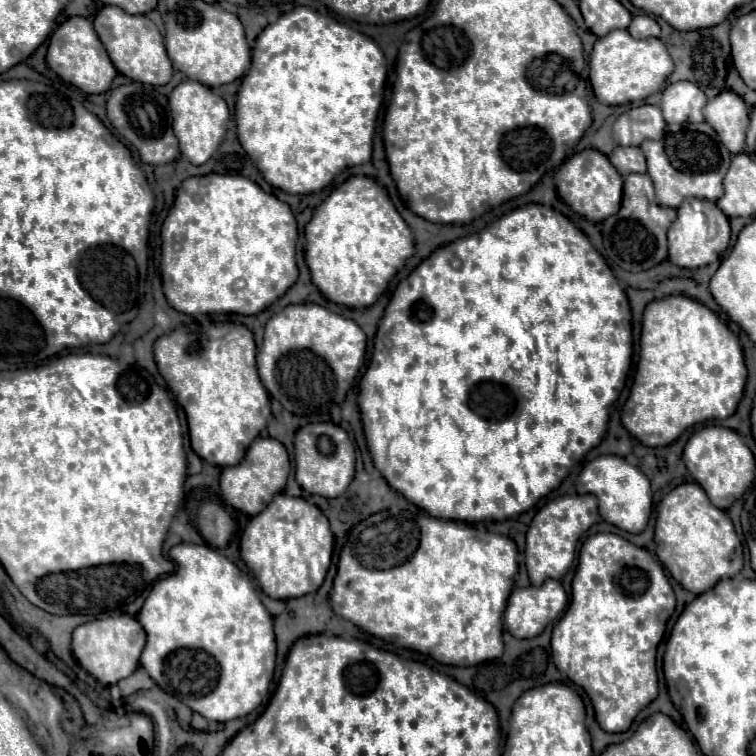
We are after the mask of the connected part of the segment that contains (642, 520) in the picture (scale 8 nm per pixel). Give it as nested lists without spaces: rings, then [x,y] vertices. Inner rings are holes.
[[[601,455],[589,461],[577,477],[577,493],[591,493],[599,501],[599,515],[603,521],[619,527],[627,533],[643,533],[651,515],[651,487],[649,479],[639,467],[625,463],[615,455]]]

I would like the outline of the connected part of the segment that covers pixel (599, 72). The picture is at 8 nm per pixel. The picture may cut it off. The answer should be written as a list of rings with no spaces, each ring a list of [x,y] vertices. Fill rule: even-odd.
[[[615,29],[597,39],[589,55],[589,81],[595,97],[605,105],[625,105],[647,99],[665,85],[671,71],[673,61],[661,39],[635,39],[625,29]]]

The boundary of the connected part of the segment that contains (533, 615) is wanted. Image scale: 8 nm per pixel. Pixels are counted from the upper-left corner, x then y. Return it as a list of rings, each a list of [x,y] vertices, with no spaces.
[[[547,579],[541,587],[515,587],[505,609],[505,629],[517,639],[531,639],[559,619],[565,605],[565,589],[555,579]]]

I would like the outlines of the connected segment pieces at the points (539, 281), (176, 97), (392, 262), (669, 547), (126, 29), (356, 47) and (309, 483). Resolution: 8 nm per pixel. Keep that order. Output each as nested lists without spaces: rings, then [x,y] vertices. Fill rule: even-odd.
[[[531,203],[531,205],[525,205],[501,219],[497,219],[495,223],[491,223],[489,227],[485,227],[483,231],[475,233],[475,235],[469,235],[469,237],[461,237],[453,243],[449,243],[447,247],[439,247],[435,249],[427,259],[423,259],[413,271],[409,277],[402,280],[397,289],[392,294],[391,301],[385,309],[385,317],[381,319],[381,325],[377,329],[377,335],[375,335],[373,357],[371,357],[371,363],[363,375],[363,379],[359,381],[360,392],[357,395],[357,403],[361,414],[361,421],[363,421],[363,431],[365,431],[365,439],[367,439],[367,445],[369,445],[369,451],[371,451],[371,457],[373,457],[373,463],[375,467],[381,471],[381,475],[387,479],[387,483],[405,495],[407,501],[415,503],[417,507],[425,509],[431,517],[439,517],[439,519],[461,519],[461,521],[467,521],[467,523],[475,523],[475,521],[487,521],[487,519],[493,519],[493,521],[503,521],[503,519],[509,519],[513,515],[519,515],[519,513],[525,513],[527,509],[535,507],[539,503],[539,499],[543,499],[545,495],[549,495],[553,489],[557,489],[561,485],[561,481],[567,477],[569,469],[579,463],[585,453],[593,447],[599,445],[599,441],[603,439],[605,431],[607,431],[607,419],[609,419],[609,407],[617,401],[623,385],[625,385],[625,375],[631,367],[631,353],[633,353],[633,341],[631,341],[631,309],[629,309],[629,301],[627,301],[627,295],[623,293],[623,289],[619,287],[613,271],[609,269],[609,265],[605,263],[605,259],[601,257],[601,253],[589,243],[589,239],[581,229],[577,228],[575,224],[567,218],[563,213],[551,209],[551,207],[545,207],[545,205],[537,205],[537,203]]]
[[[181,81],[169,95],[169,107],[171,107],[171,115],[173,115],[173,133],[179,139],[179,149],[183,153],[183,157],[187,157],[193,165],[203,165],[221,145],[223,137],[225,137],[225,123],[229,119],[229,109],[225,105],[225,101],[219,95],[213,95],[211,89],[203,83],[197,81]]]
[[[355,175],[337,187],[305,227],[305,259],[313,283],[329,299],[345,307],[369,307],[385,291],[391,277],[413,255],[413,233],[397,213],[383,185]]]
[[[683,483],[667,493],[657,507],[657,557],[677,583],[699,595],[719,579],[733,577],[743,567],[743,545],[725,511],[711,505],[699,483]]]
[[[105,5],[97,17],[95,17],[95,31],[105,45],[113,65],[127,75],[129,79],[135,79],[139,83],[147,85],[165,85],[171,79],[173,65],[171,59],[165,53],[163,45],[163,35],[159,33],[157,25],[147,17],[147,15],[129,15],[121,11],[119,7],[109,7]]]
[[[295,7],[293,11],[289,11],[283,17],[279,17],[273,25],[267,25],[261,31],[261,35],[257,37],[257,43],[255,43],[255,49],[253,49],[251,69],[243,77],[239,93],[237,93],[235,115],[237,115],[237,137],[239,137],[239,143],[247,151],[251,161],[257,165],[257,169],[263,175],[263,179],[267,183],[271,183],[273,187],[283,189],[287,193],[295,193],[295,195],[307,195],[307,193],[321,191],[345,167],[361,165],[361,163],[367,163],[371,159],[371,143],[373,143],[373,133],[375,133],[375,119],[377,119],[377,113],[379,113],[379,107],[381,107],[381,101],[383,101],[385,77],[387,77],[385,57],[383,57],[383,51],[377,47],[377,43],[373,39],[365,37],[363,33],[359,33],[359,31],[347,27],[347,25],[337,23],[329,15],[319,15],[319,13],[311,11],[309,7]]]
[[[309,423],[295,435],[295,477],[301,489],[321,497],[339,497],[347,491],[355,473],[355,447],[345,429],[335,423]]]

